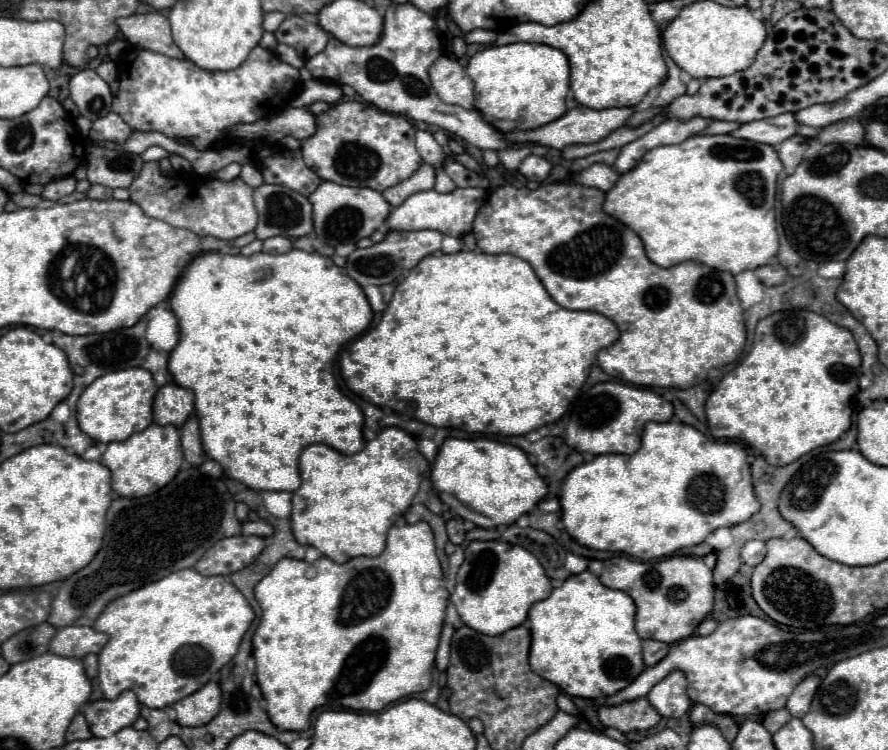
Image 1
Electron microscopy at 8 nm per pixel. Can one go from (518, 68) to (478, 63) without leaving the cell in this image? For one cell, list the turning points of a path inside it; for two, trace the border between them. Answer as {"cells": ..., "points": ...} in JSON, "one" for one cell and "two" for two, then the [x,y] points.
{"cells":"one","points":[[498,66]]}

